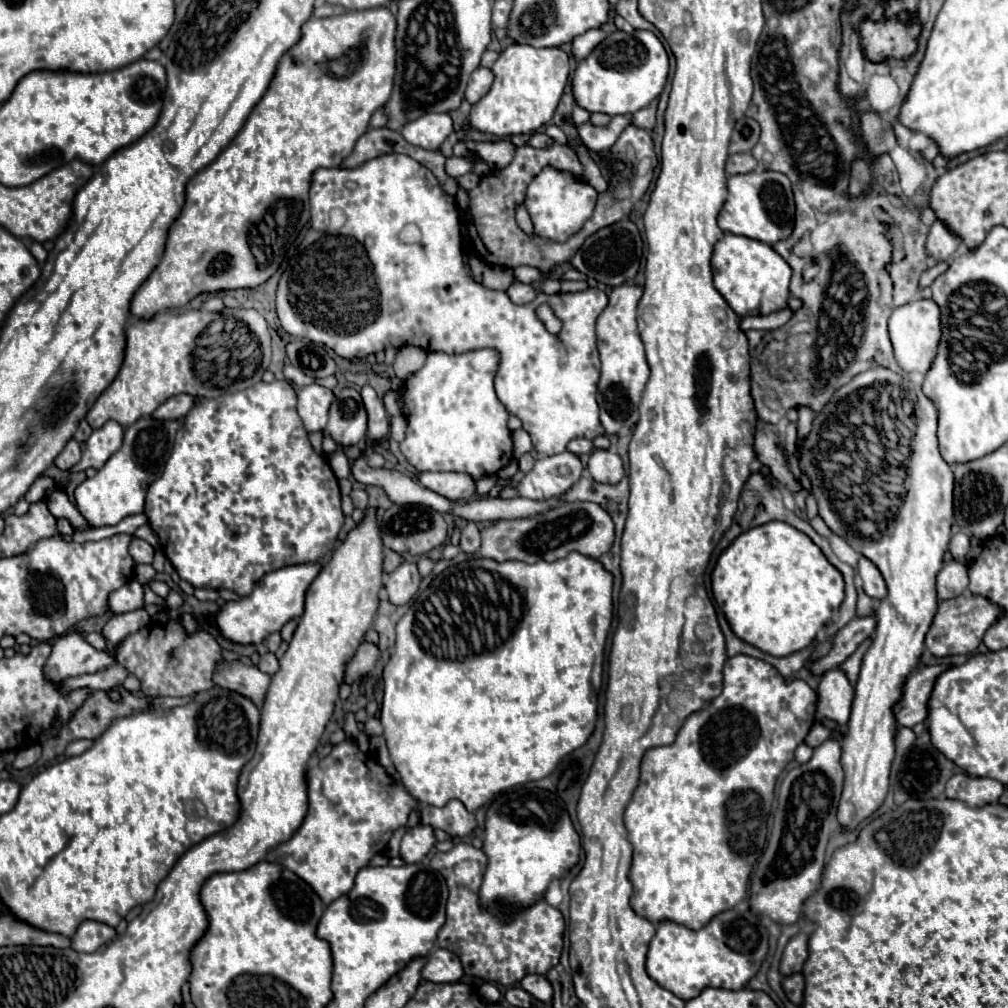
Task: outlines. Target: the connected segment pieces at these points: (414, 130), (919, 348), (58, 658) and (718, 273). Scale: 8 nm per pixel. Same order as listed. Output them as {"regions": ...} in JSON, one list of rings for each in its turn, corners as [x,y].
{"regions":[[[[426,113],[402,125],[402,135],[408,143],[426,149],[438,149],[452,133],[452,119],[448,113]]],[[[914,299],[902,307],[898,307],[888,321],[888,331],[890,331],[890,339],[892,339],[892,347],[894,347],[894,355],[898,365],[904,371],[920,371],[926,373],[938,353],[938,345],[940,345],[940,307],[934,301],[926,301],[926,299]]],[[[70,631],[58,637],[52,647],[54,651],[46,663],[46,677],[50,681],[96,673],[114,663],[114,657],[108,651],[98,651],[92,647],[82,631]]],[[[724,233],[724,237],[714,245],[712,269],[716,291],[726,299],[736,315],[768,315],[784,309],[792,269],[770,245],[750,237]]]]}

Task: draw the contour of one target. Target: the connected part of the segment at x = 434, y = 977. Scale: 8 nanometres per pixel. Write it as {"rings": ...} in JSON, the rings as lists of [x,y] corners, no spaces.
{"rings":[[[436,947],[430,953],[430,957],[422,969],[422,977],[432,983],[454,983],[462,975],[464,975],[464,969],[462,969],[458,955],[454,955],[452,951],[446,951],[442,947]]]}

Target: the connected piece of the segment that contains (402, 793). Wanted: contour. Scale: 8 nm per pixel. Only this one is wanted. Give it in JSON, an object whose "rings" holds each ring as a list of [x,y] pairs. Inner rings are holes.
{"rings":[[[342,741],[334,745],[330,755],[318,761],[316,767],[306,771],[306,785],[308,785],[308,813],[298,827],[298,831],[284,843],[276,847],[278,861],[294,871],[300,879],[304,879],[322,899],[324,905],[330,905],[338,897],[346,895],[352,885],[356,873],[368,865],[372,855],[382,853],[388,847],[390,835],[406,825],[408,813],[414,805],[412,797],[404,789],[402,783],[394,783],[394,779],[378,765],[374,755],[362,753],[352,741]]]}

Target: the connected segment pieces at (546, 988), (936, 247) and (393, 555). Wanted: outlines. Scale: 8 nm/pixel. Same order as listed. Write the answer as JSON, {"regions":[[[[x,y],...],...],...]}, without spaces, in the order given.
{"regions":[[[[526,975],[520,981],[520,987],[542,1003],[550,1003],[550,999],[552,999],[552,987],[544,975]]],[[[936,219],[932,223],[926,239],[926,249],[930,251],[930,257],[934,257],[936,261],[948,261],[958,251],[960,245],[962,239],[954,231],[950,231],[950,227],[944,221]]],[[[386,549],[386,557],[384,557],[384,571],[386,573],[392,573],[398,565],[402,565],[404,563],[404,559],[396,553],[396,551],[390,551],[390,549]]]]}

